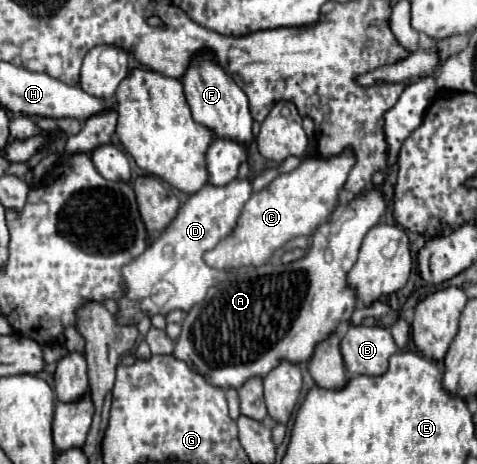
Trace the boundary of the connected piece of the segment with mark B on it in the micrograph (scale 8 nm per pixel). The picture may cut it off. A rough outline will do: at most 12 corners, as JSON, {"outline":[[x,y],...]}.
{"outline":[[350,325],[340,343],[350,375],[384,375],[398,351],[384,327]]}

